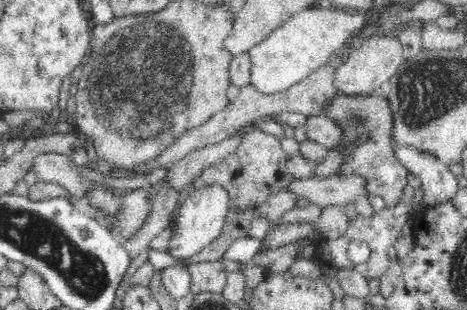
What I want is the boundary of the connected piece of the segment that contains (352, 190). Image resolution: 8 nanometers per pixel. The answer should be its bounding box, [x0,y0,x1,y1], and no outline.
[286,176,365,207]

